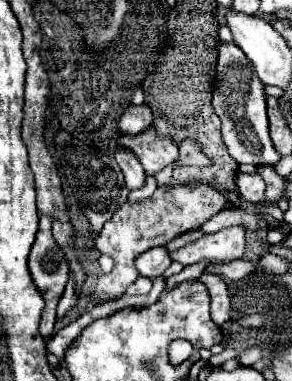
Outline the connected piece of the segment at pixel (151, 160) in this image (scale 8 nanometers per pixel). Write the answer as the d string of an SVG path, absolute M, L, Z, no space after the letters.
M153 125L139 135L121 135L119 145L135 151L147 175L159 173L179 157L177 143L171 137L159 137Z

